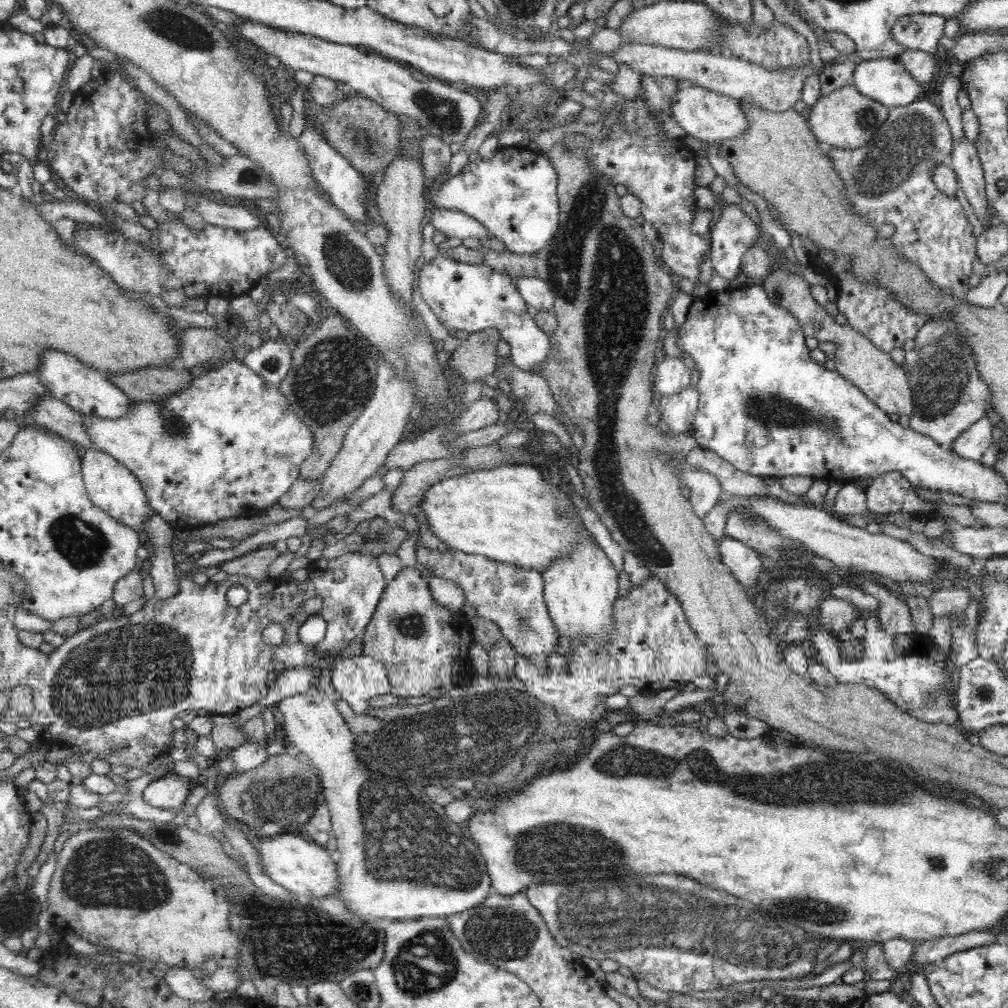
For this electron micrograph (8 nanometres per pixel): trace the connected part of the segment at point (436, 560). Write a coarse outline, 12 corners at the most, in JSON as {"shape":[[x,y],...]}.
{"shape":[[483,554],[418,562],[456,581],[478,616],[548,670],[558,631],[543,574]]}

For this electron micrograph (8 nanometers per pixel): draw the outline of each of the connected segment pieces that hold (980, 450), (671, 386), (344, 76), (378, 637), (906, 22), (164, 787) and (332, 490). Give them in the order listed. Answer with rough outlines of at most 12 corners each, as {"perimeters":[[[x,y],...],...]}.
{"perimeters":[[[984,415],[953,443],[959,455],[980,459],[994,441]],[[681,356],[657,364],[653,389],[658,397],[678,394],[692,370]],[[250,22],[233,27],[295,71],[461,145],[482,120],[472,94],[415,80],[398,61]],[[417,569],[387,583],[362,654],[394,697],[464,688],[472,626]],[[938,14],[900,18],[893,36],[908,49],[935,54],[946,18]],[[173,772],[153,780],[143,799],[179,814],[192,796],[192,782]],[[376,360],[374,394],[310,505],[324,510],[384,467],[413,417],[412,386]]]}

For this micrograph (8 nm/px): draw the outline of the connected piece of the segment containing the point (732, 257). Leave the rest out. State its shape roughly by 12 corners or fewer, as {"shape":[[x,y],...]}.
{"shape":[[728,204],[709,235],[713,273],[727,281],[753,244],[768,247],[739,204]]}

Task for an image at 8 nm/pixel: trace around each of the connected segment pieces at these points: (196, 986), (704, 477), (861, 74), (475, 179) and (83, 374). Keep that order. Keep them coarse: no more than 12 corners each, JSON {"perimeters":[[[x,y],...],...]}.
{"perimeters":[[[171,967],[164,980],[181,998],[203,1001],[214,993],[192,974]],[[681,463],[692,509],[706,520],[722,492],[712,474]],[[899,57],[860,62],[851,84],[888,108],[920,98]],[[500,147],[427,200],[484,223],[523,255],[559,228],[557,174]],[[48,352],[37,374],[86,417],[118,420],[133,400],[105,373]]]}

